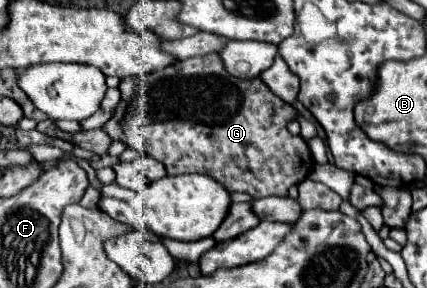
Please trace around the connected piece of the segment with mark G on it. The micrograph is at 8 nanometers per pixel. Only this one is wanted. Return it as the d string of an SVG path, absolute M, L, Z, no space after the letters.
M219 54L193 56L159 72L123 78L119 90L121 102L113 118L105 124L107 134L113 140L121 140L139 150L141 154L161 160L171 176L205 174L217 180L227 192L247 192L253 198L265 198L287 196L287 188L305 180L315 164L307 142L287 130L287 124L299 116L297 108L283 102L279 96L273 96L263 80L241 82L239 78L229 76Z

